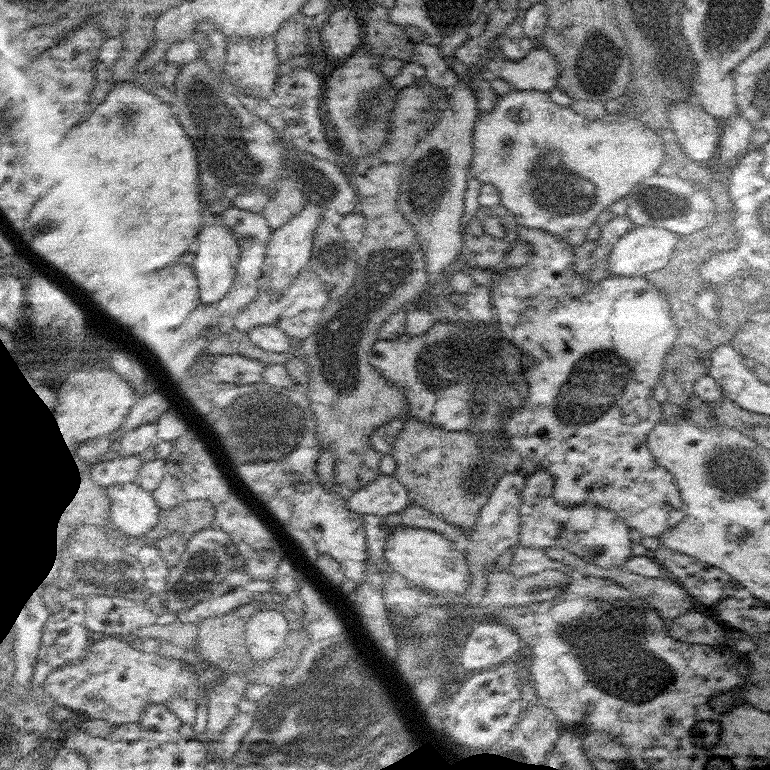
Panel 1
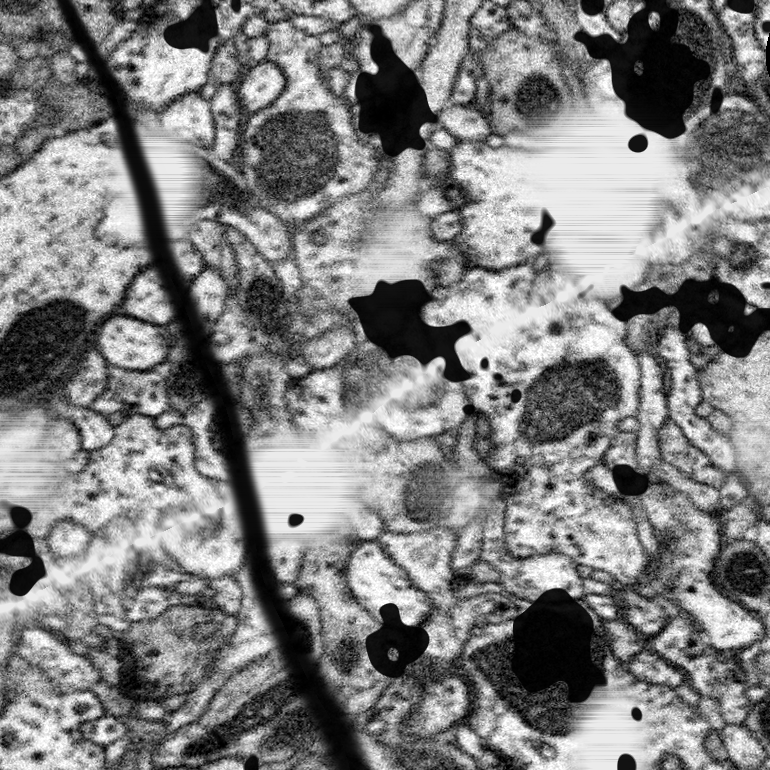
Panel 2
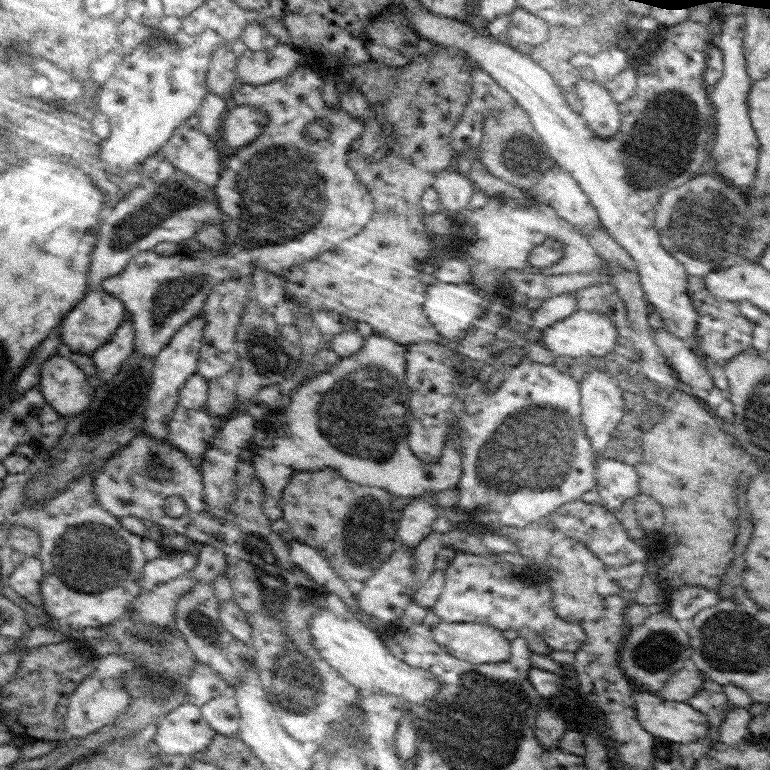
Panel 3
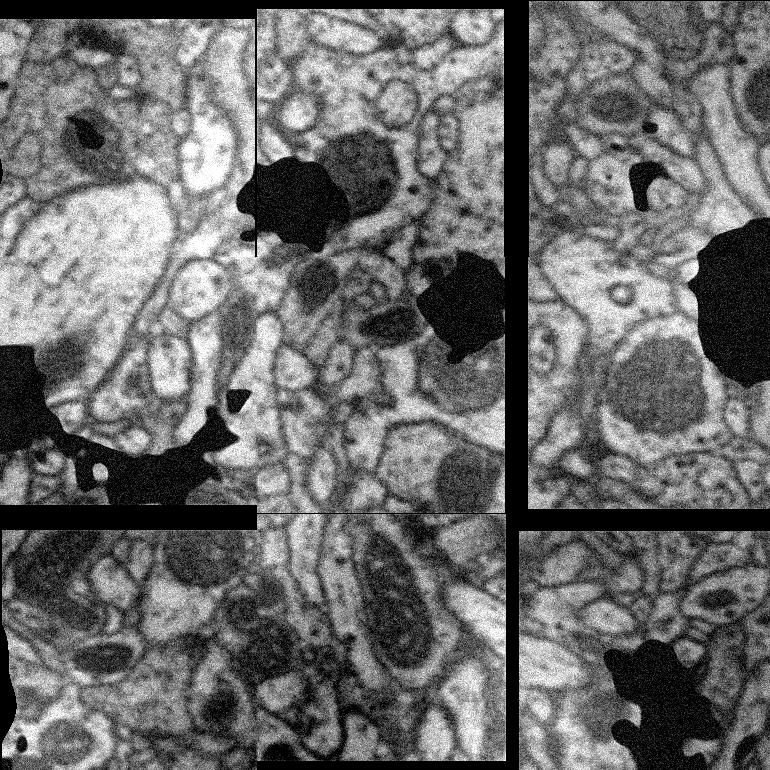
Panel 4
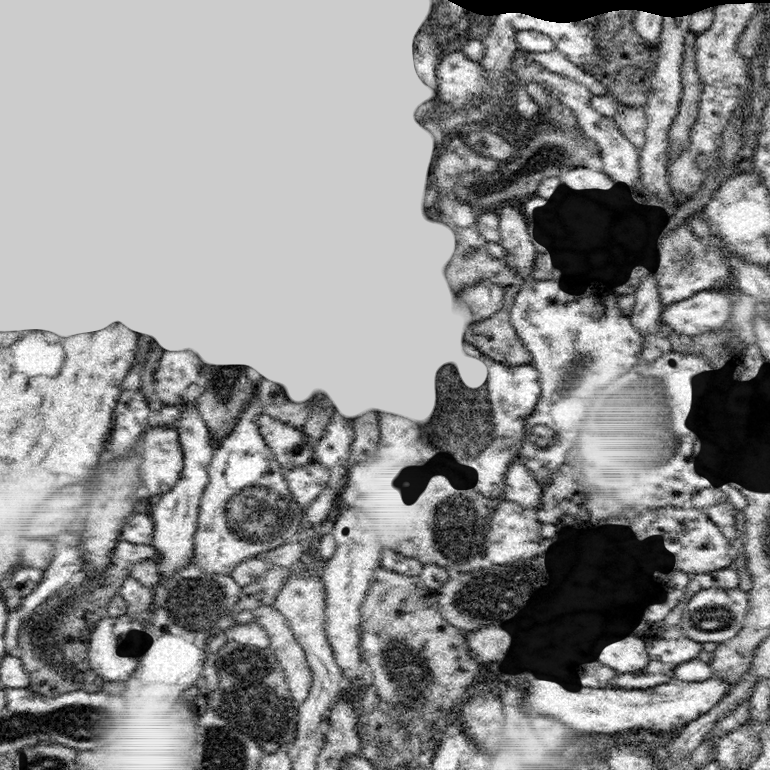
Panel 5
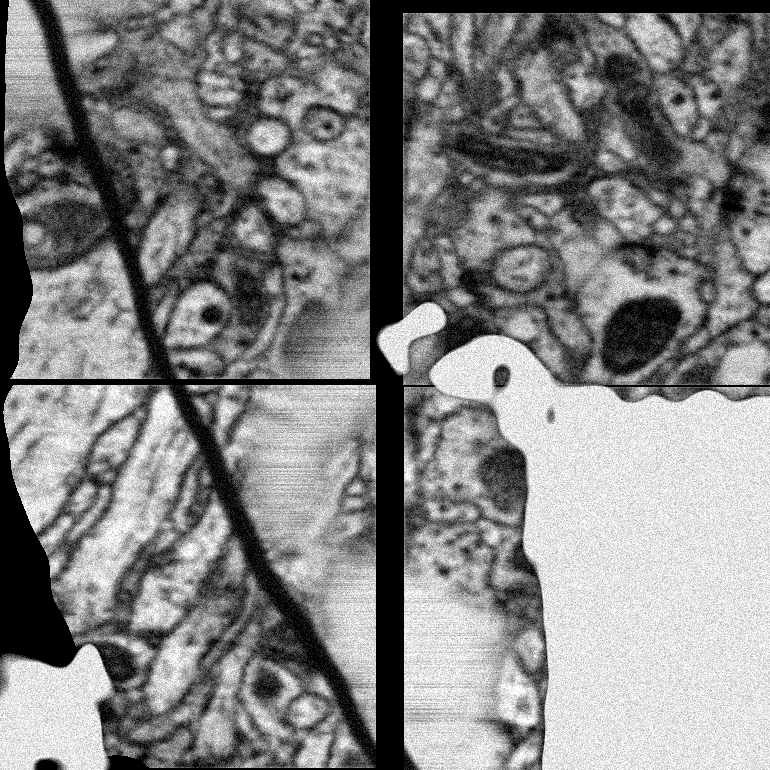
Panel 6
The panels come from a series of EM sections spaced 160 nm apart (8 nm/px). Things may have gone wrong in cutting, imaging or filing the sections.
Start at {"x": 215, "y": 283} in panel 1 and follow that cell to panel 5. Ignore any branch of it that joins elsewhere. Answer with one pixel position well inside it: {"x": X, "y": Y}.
{"x": 175, "y": 520}

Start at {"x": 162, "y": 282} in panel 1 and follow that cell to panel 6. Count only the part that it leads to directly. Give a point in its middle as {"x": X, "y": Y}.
{"x": 202, "y": 311}

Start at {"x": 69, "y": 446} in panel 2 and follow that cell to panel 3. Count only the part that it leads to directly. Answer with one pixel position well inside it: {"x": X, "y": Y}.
{"x": 30, "y": 420}

